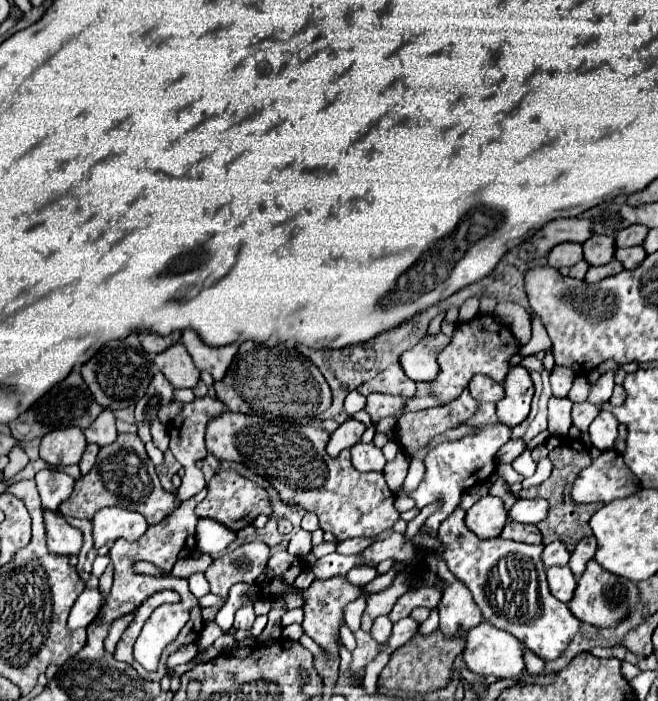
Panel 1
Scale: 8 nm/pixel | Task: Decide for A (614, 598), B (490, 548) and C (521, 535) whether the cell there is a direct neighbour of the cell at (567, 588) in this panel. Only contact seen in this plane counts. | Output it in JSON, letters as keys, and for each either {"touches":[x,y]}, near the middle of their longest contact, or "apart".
{"A":{"touches":[575,590]},"B":{"touches":[551,592]},"C":"apart"}

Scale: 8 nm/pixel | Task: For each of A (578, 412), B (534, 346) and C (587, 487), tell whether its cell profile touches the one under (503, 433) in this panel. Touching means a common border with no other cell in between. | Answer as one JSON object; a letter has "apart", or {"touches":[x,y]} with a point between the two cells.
{"A":"apart","B":"apart","C":"apart"}

